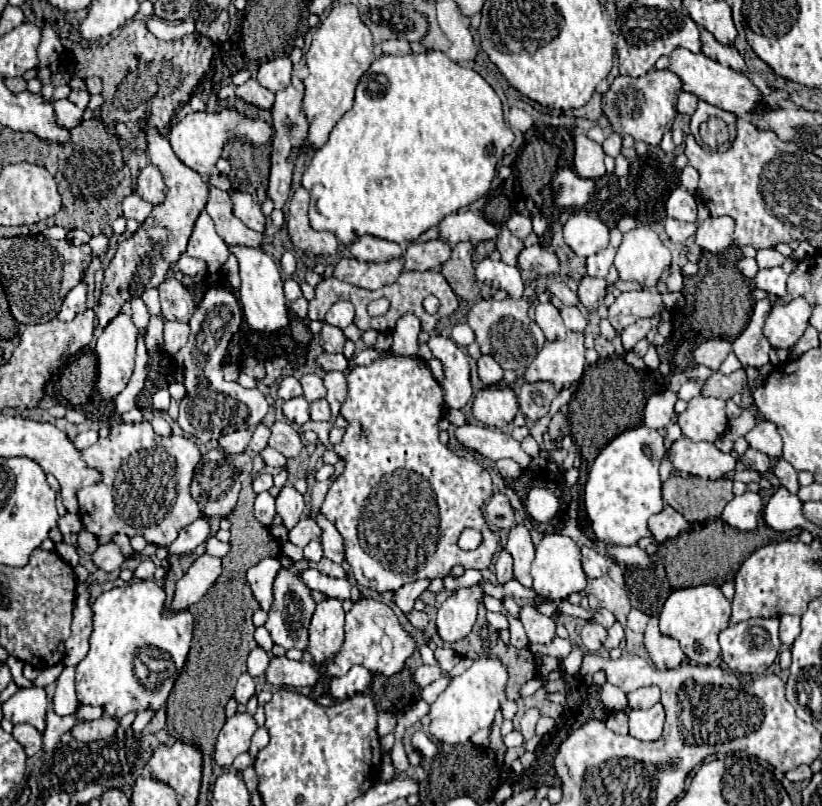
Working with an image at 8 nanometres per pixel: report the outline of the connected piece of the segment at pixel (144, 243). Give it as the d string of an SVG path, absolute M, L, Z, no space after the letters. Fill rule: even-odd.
M145 117L139 119L139 125L147 139L147 151L149 151L151 163L161 171L169 191L167 191L165 201L159 207L153 207L153 213L141 225L141 229L135 235L121 239L119 249L105 271L101 299L95 309L99 327L105 327L121 311L121 305L129 301L133 295L141 295L147 287L157 287L159 283L163 283L175 259L179 259L179 255L185 253L187 239L191 237L195 219L205 207L207 195L209 195L207 181L203 181L203 177L197 171L183 165L183 161L173 153L169 139L159 133L149 133L151 129Z

